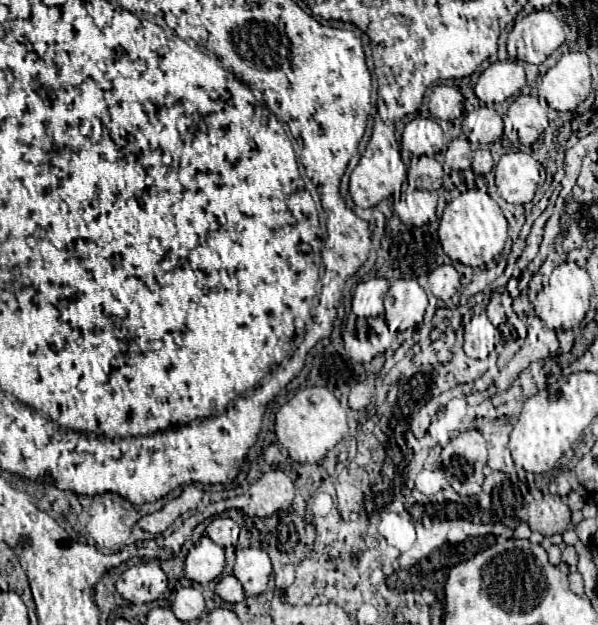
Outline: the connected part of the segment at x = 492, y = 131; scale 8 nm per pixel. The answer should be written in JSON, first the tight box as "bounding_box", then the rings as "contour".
{"bounding_box":[464,107,502,145],"contour":[[[480,107],[464,117],[464,133],[478,145],[490,145],[502,137],[502,117],[488,107]]]}

